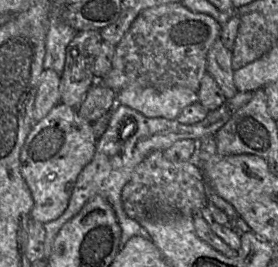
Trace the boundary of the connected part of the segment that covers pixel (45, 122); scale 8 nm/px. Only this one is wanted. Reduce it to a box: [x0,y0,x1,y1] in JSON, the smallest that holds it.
[20,102,95,224]

